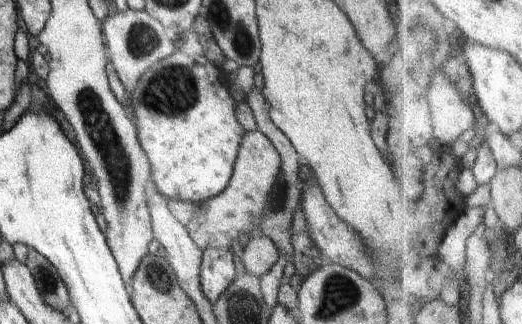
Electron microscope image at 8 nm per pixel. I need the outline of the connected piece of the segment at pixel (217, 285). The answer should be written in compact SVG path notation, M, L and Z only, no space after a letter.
M215 246L202 250L200 277L201 292L209 302L215 304L217 298L235 280L233 252L225 248L215 248Z

